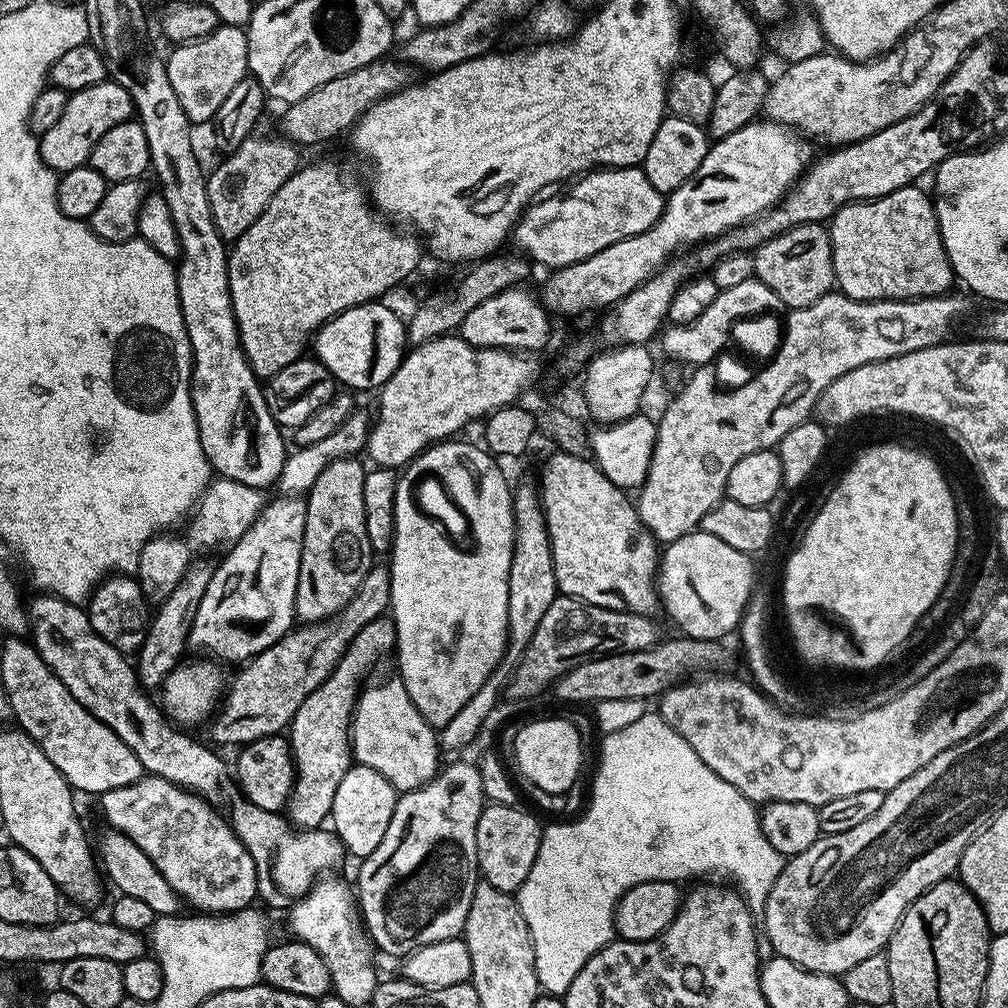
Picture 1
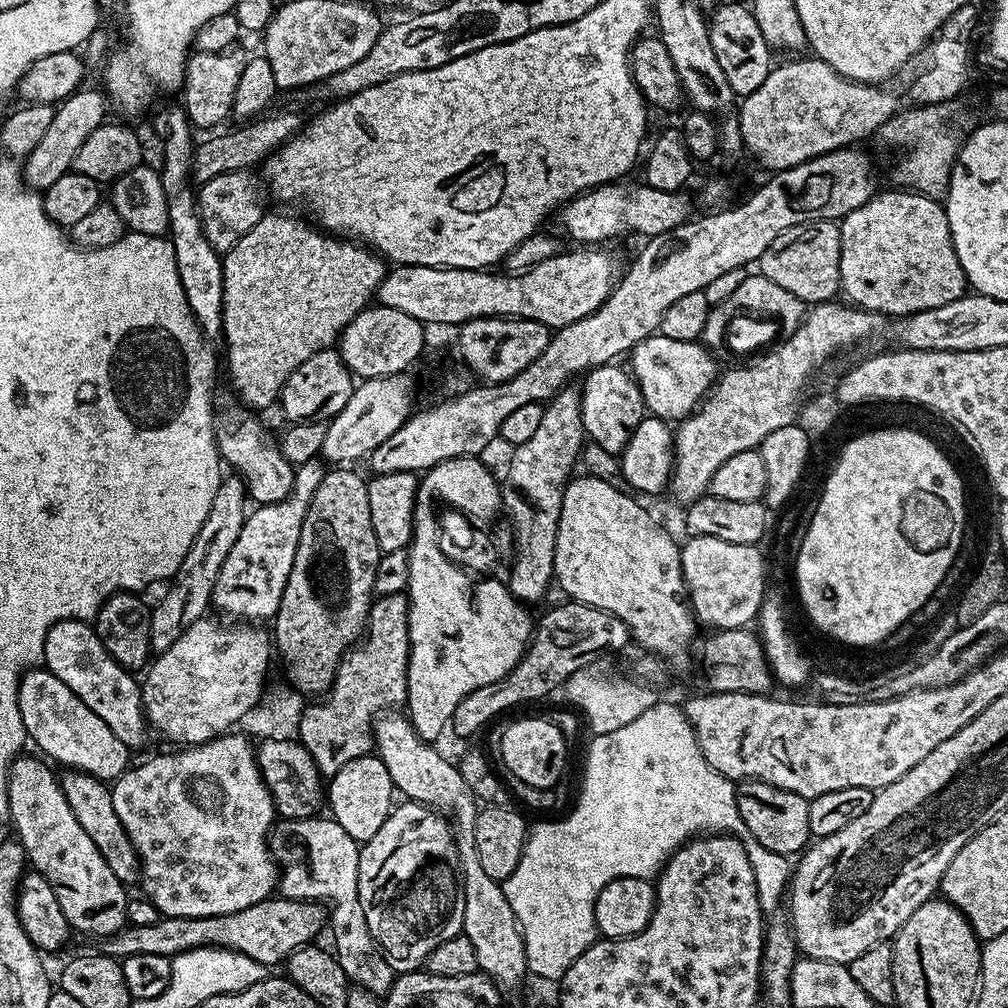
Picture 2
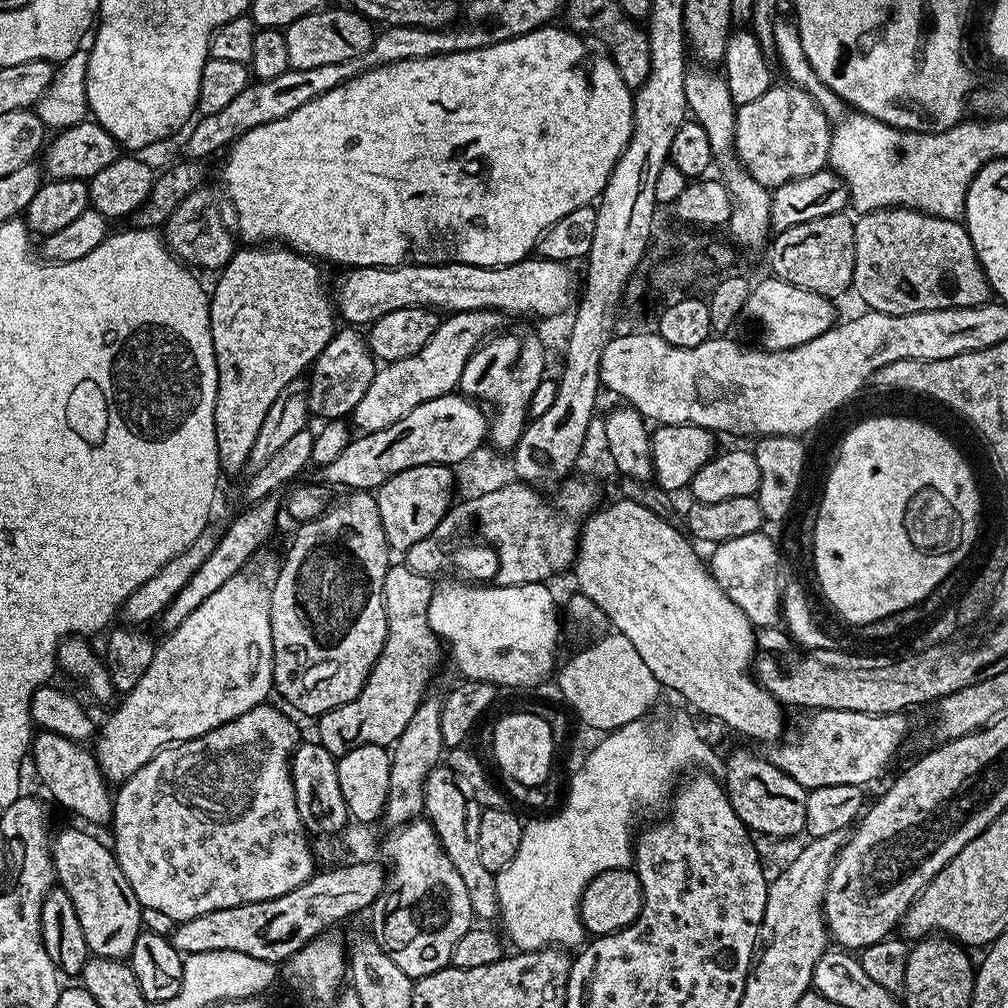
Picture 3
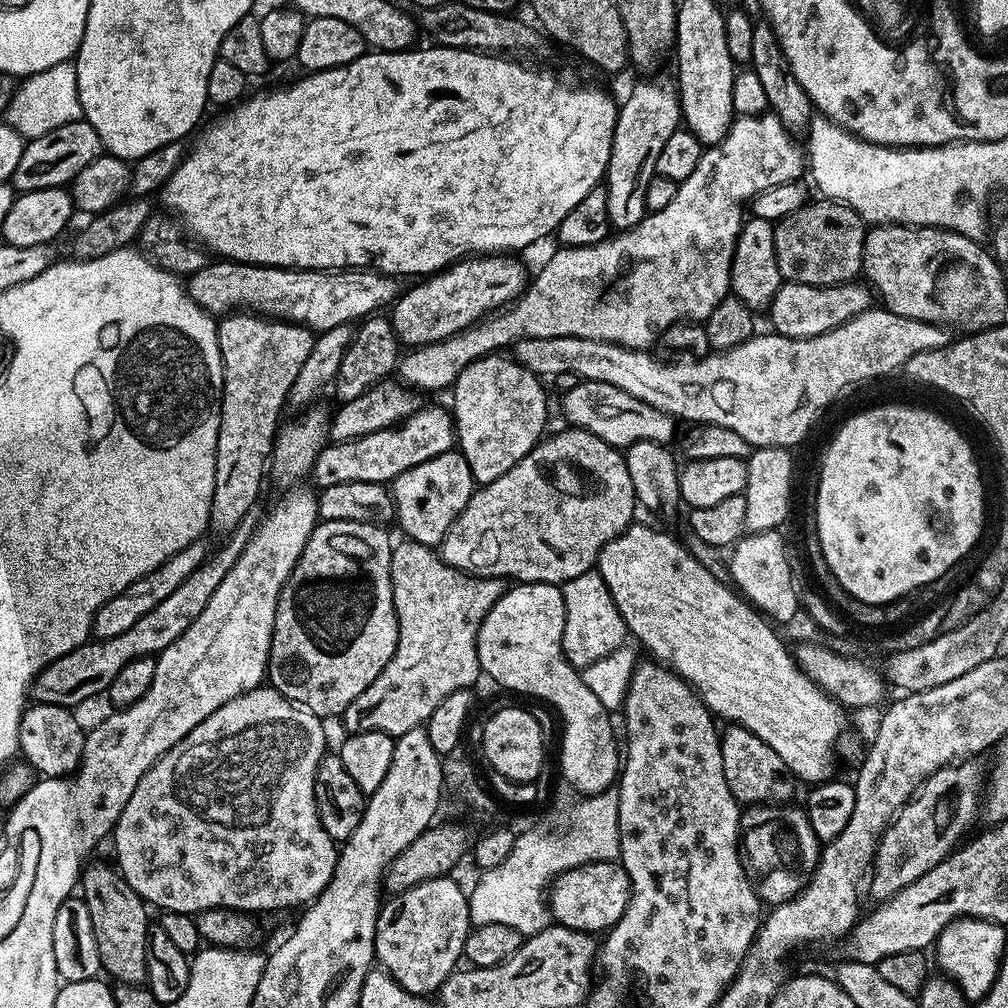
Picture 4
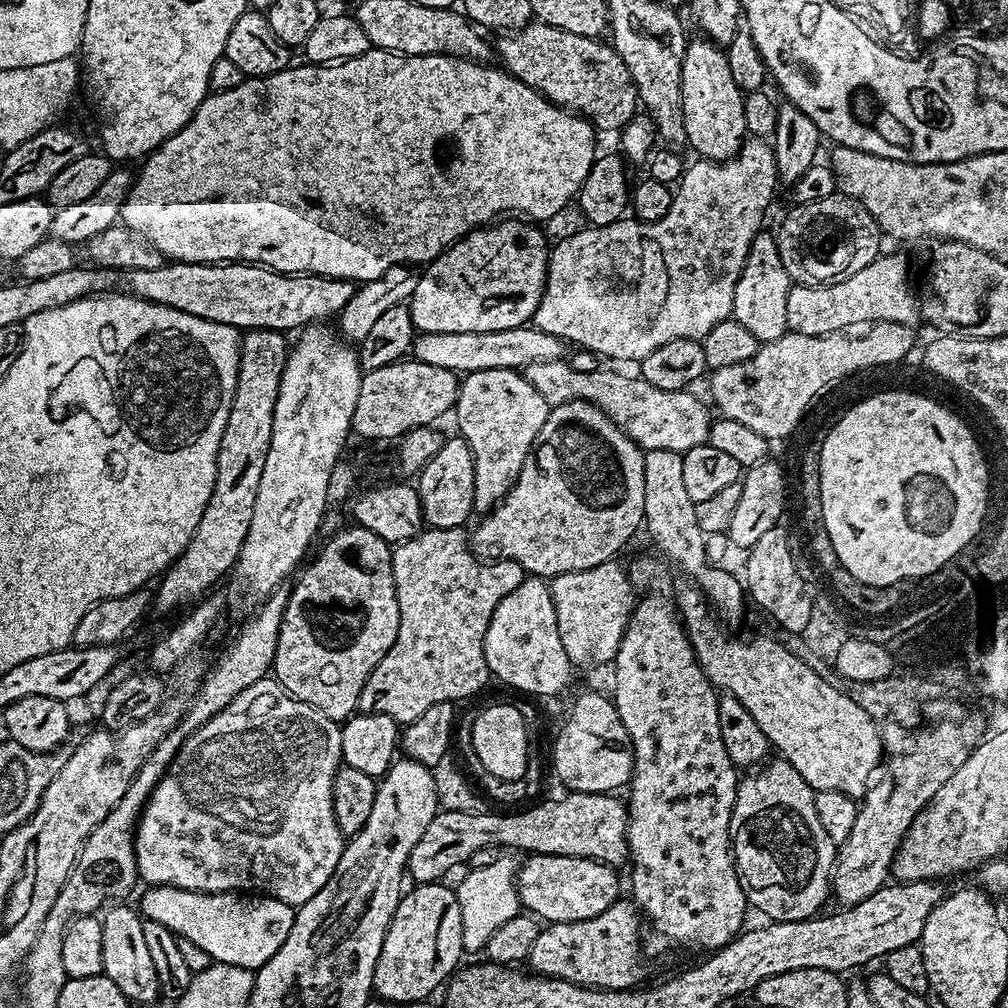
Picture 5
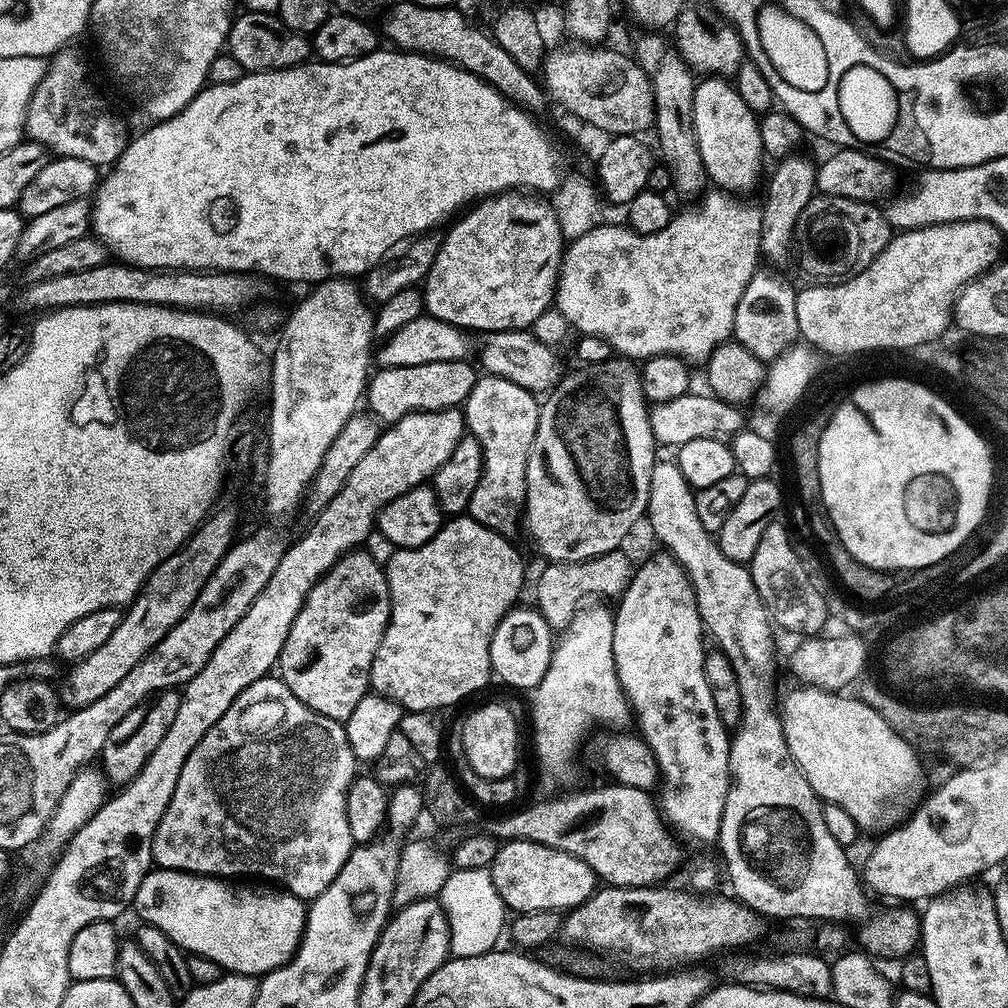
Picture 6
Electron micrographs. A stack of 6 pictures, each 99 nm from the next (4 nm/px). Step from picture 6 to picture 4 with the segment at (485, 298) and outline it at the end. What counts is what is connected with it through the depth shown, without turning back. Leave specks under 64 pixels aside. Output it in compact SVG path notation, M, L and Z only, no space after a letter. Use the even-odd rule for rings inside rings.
M473 254L421 279L391 305L396 339L404 346L433 344L469 328L489 314L511 305L530 283L520 258L512 254ZM408 292L408 293L407 293ZM412 344L412 345L408 345Z

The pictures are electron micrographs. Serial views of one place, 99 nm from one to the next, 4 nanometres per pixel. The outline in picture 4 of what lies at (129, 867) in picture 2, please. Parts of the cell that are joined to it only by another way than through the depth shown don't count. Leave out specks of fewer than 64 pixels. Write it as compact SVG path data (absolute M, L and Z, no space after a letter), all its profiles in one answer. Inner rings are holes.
M29 703L24 709L20 725L18 726L18 752L21 757L32 767L33 773L41 777L70 776L80 767L80 758L84 753L85 729L80 729L80 724L75 720L73 713L62 706L50 706L49 704Z

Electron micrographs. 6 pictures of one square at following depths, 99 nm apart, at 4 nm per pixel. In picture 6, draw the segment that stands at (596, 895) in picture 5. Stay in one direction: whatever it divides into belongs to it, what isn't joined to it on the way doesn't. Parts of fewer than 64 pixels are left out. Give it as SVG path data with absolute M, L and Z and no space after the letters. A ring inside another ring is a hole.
M533 840L503 841L498 854L492 859L490 871L505 909L516 914L534 910L563 913L565 910L577 908L589 900L598 888L598 877L590 866L586 866L586 862L582 862L582 858L574 858L574 854L566 854L562 850L554 850L550 846L542 846Z

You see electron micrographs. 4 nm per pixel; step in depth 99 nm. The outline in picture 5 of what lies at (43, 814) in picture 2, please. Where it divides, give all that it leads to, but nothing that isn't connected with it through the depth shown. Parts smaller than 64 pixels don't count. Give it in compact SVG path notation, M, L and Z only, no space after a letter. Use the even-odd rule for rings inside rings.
M124 902L117 903L109 907L102 916L103 975L109 976L114 986L118 986L118 990L122 990L124 997L133 1005L152 1004L161 999L158 970L154 970L150 949L142 934L144 920L141 913L135 907L127 908L126 905Z

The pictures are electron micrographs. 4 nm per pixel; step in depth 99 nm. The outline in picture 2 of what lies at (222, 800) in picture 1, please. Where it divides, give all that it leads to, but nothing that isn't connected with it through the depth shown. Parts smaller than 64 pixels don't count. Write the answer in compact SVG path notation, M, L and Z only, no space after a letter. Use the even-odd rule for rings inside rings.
M63 620L54 626L46 634L44 643L43 667L54 673L130 750L136 750L144 744L144 728L146 729L146 717L140 698L141 685L138 683L129 669L124 668L102 646L95 627L87 620ZM317 814L307 820L277 819L268 837L268 850L278 862L278 892L284 898L299 898L333 904L330 932L336 960L355 987L385 997L392 989L394 973L376 944L366 922L366 910L358 898L358 858L361 845L338 822ZM329 900L329 901L328 901ZM336 947L336 948L335 948Z

